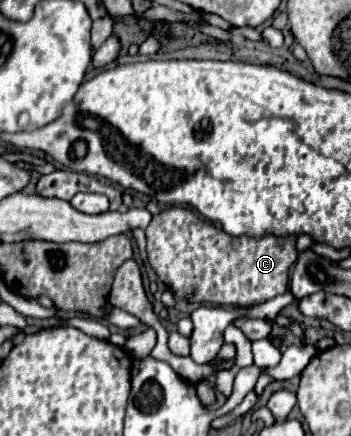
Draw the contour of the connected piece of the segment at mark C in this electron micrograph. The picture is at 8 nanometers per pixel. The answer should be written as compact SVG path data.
M169 207L161 213L153 215L151 225L145 229L147 233L147 255L149 265L157 273L157 279L171 287L179 299L189 303L217 303L217 305L233 305L233 307L253 307L281 295L289 287L289 267L297 261L295 235L275 237L265 235L263 239L253 237L233 237L223 229L213 227L211 223L199 219L193 211L183 207Z

